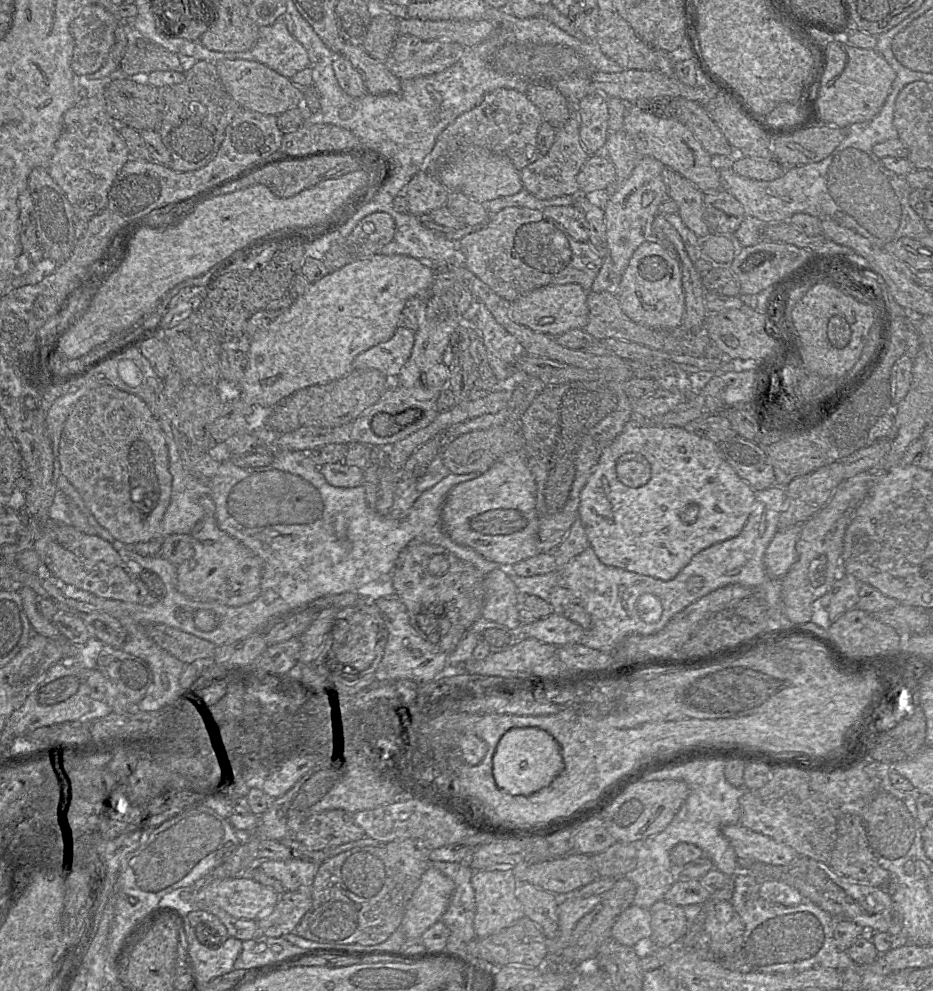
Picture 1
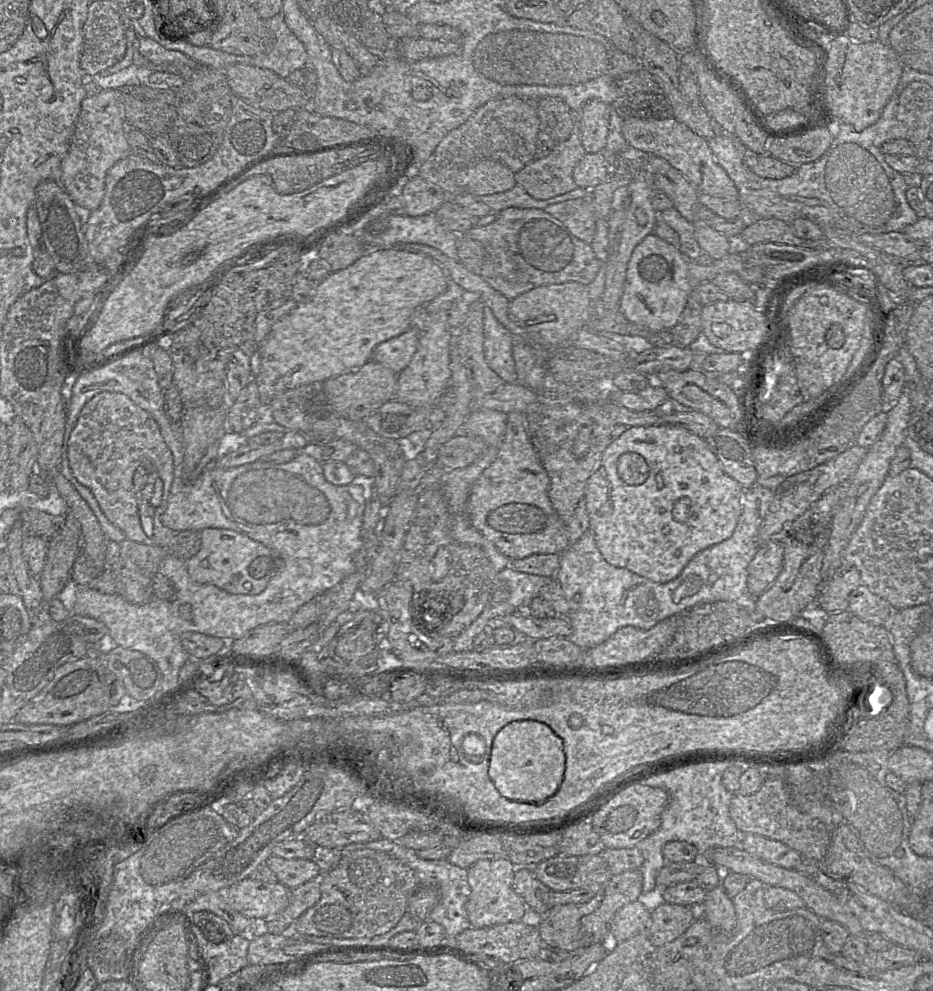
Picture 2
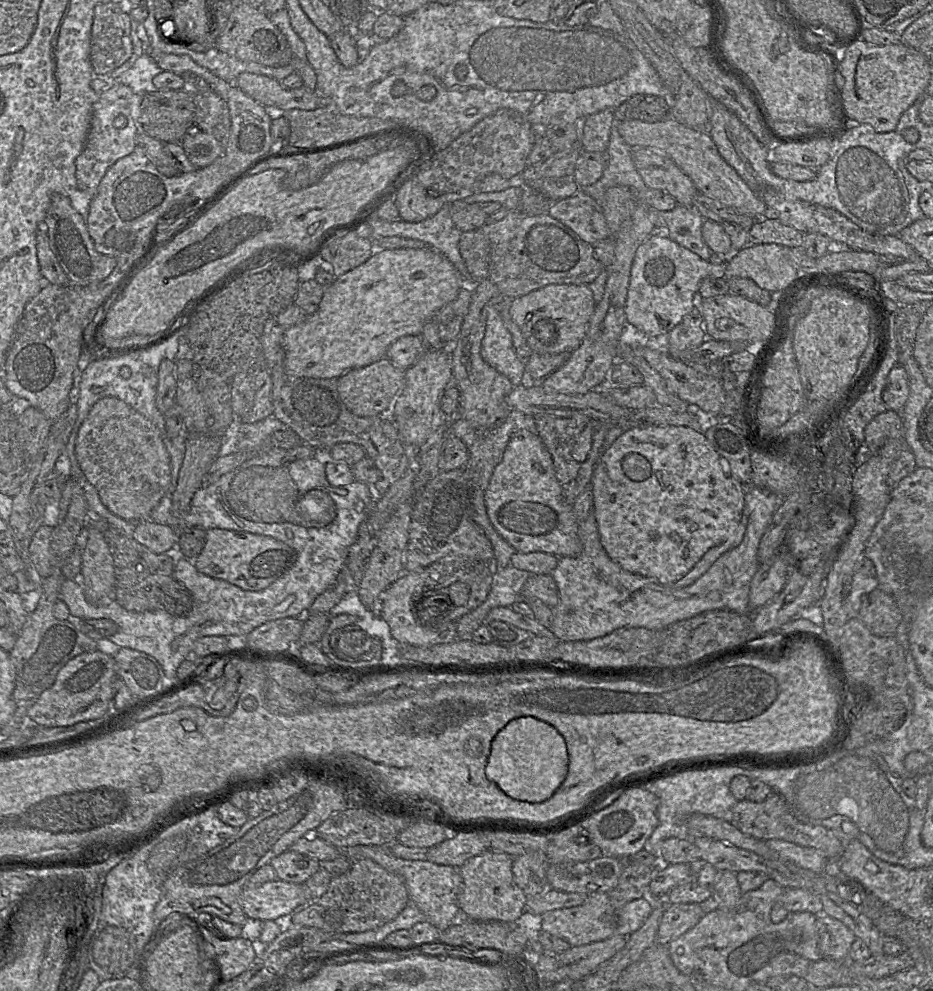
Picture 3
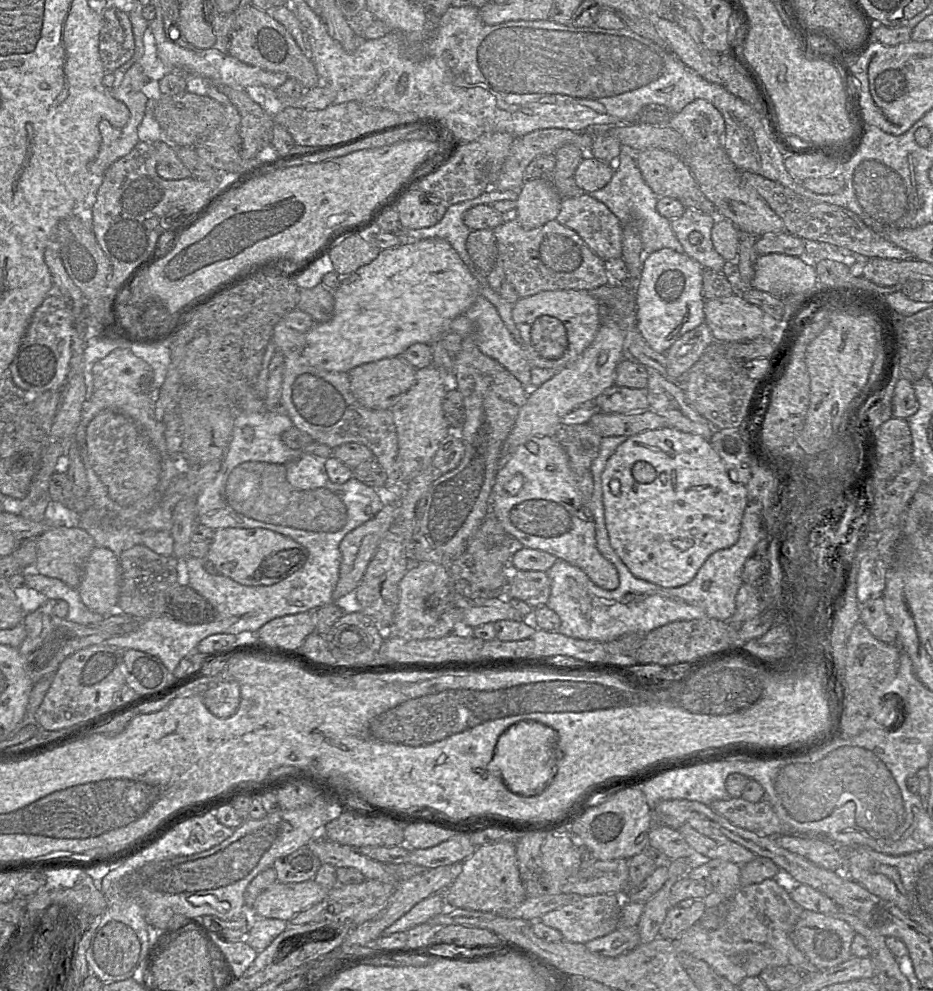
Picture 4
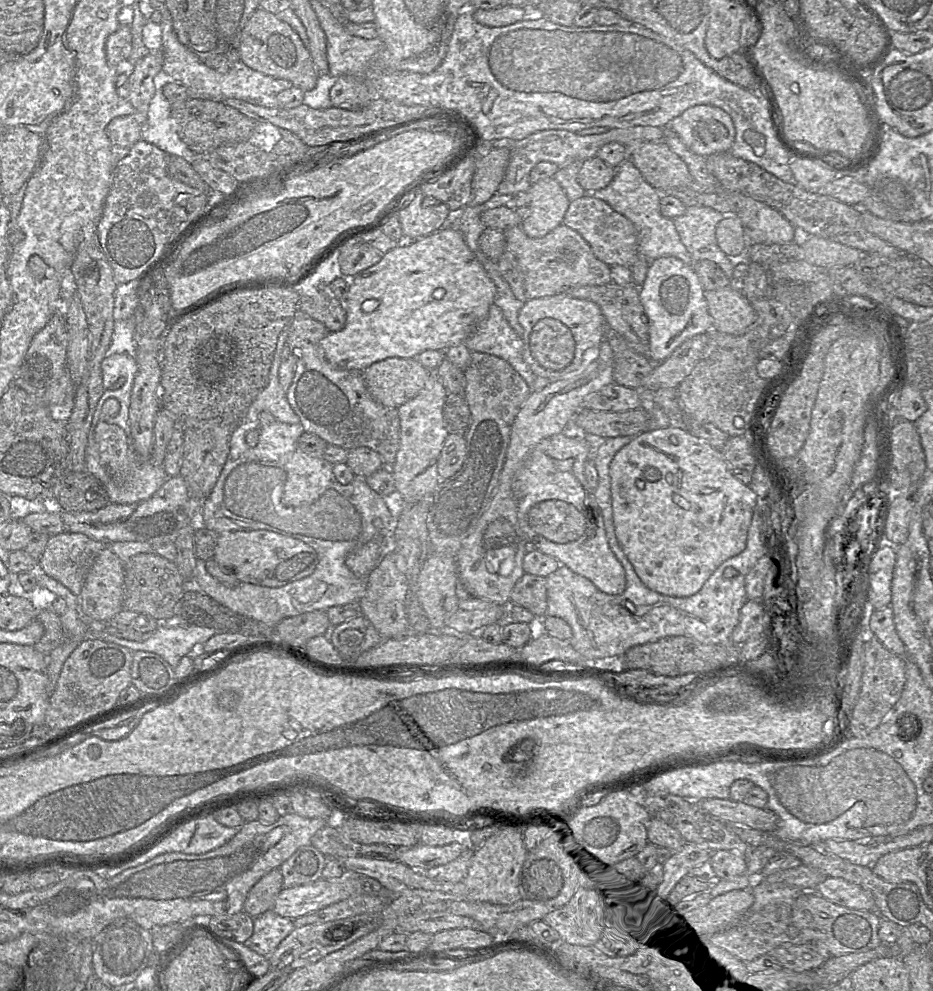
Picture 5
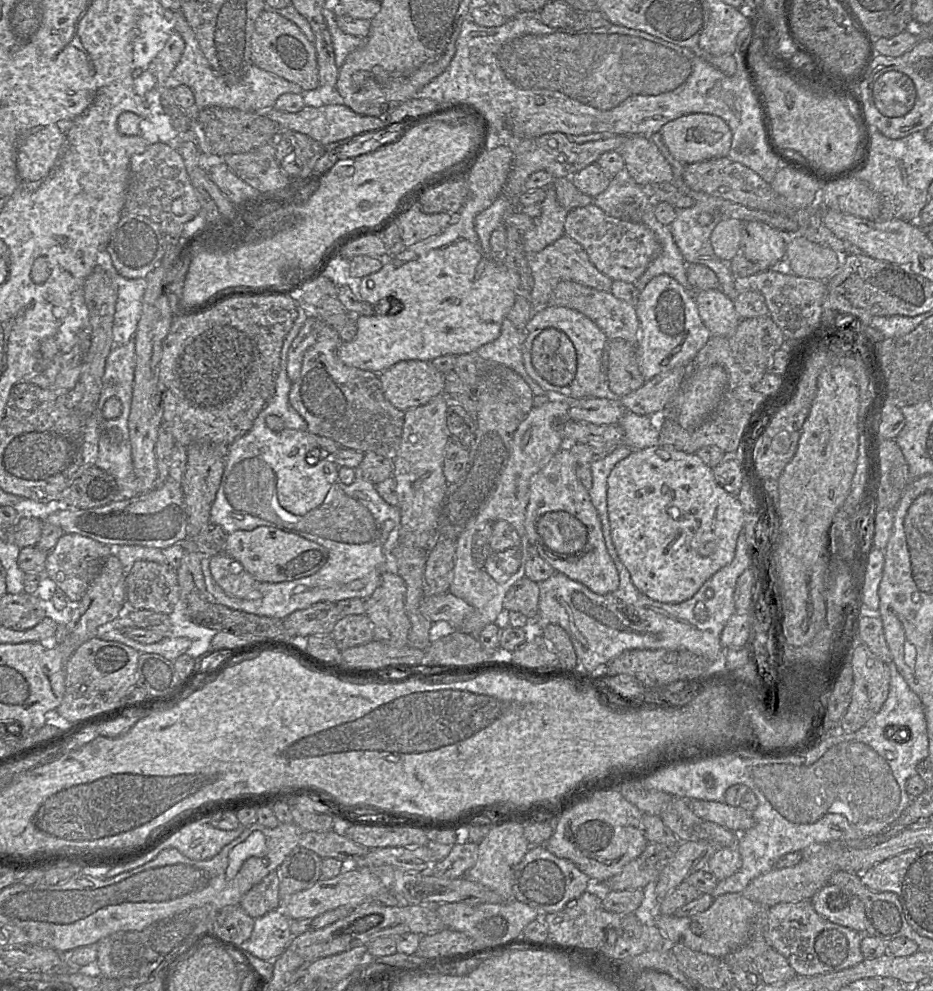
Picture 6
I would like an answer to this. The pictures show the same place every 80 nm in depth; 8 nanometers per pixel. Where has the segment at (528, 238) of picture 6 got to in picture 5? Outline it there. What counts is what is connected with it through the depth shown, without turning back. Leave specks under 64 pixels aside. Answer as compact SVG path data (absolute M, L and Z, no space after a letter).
M554 177L531 184L529 215L521 228L530 238L542 238L563 223L570 201Z

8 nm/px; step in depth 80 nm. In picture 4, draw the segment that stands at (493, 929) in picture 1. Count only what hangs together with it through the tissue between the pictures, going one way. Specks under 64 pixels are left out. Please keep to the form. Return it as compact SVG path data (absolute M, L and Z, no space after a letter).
M499 841L476 847L473 854L459 865L458 876L442 893L449 908L464 908L495 914L504 914L522 903L526 898L526 892L518 869L515 841Z

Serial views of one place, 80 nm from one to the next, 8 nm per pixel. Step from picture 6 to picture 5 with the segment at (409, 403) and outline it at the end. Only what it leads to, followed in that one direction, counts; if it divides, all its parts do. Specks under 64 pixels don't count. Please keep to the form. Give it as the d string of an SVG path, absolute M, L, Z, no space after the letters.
M398 357L373 363L362 371L372 398L392 408L416 397L432 373L414 358Z

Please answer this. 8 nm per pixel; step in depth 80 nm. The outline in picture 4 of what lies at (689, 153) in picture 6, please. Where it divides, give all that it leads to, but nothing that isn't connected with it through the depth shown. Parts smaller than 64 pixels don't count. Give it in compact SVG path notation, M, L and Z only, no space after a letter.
M694 100L679 113L672 114L670 119L669 127L679 132L701 153L710 153L722 147L724 118L709 101Z

